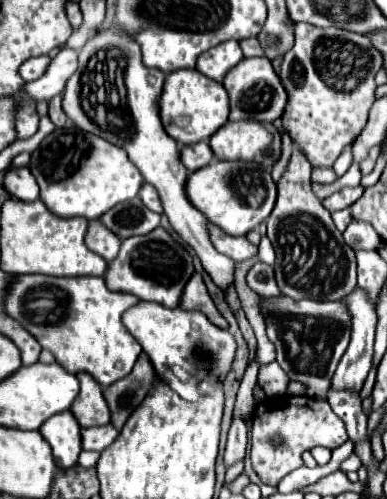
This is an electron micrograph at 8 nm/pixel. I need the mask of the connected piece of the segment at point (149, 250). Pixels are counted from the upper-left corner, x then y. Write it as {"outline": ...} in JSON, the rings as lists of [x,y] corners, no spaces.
{"outline":[[[163,227],[153,229],[143,237],[129,237],[121,241],[121,249],[107,265],[105,285],[111,291],[137,295],[143,301],[155,301],[165,307],[179,307],[181,291],[193,275],[193,259],[189,251],[179,245]]]}

